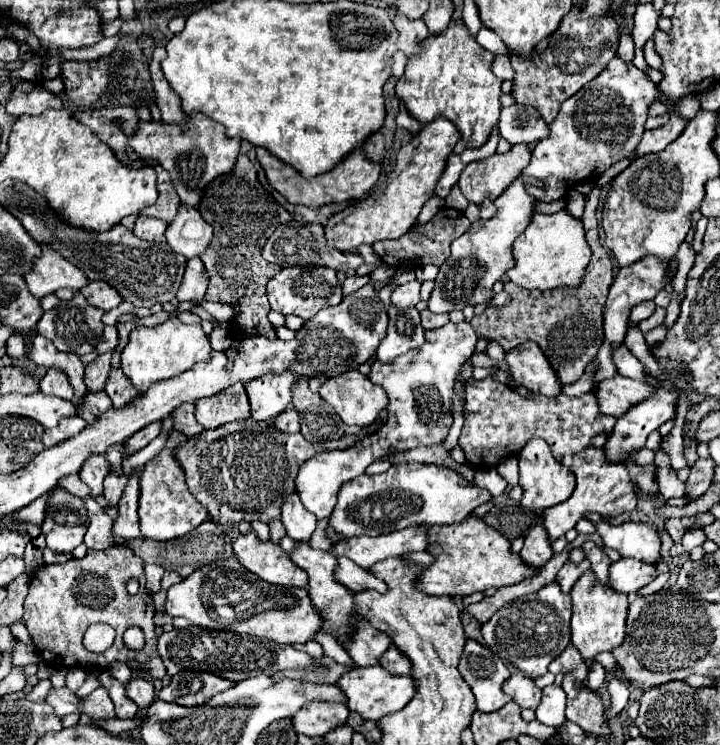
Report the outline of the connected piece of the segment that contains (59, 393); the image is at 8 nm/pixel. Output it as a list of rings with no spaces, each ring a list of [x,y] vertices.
[[[49,369],[47,375],[39,381],[39,389],[45,395],[53,395],[53,397],[61,397],[61,399],[73,399],[73,389],[67,381],[67,375],[63,371],[57,369]]]

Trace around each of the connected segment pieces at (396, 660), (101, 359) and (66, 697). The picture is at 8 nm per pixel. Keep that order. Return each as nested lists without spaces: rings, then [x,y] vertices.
[[[391,645],[391,649],[381,657],[381,665],[391,673],[411,673],[411,659],[407,659],[395,645]]]
[[[103,353],[93,363],[89,363],[85,367],[85,381],[87,381],[87,387],[89,387],[91,393],[97,393],[97,391],[105,389],[109,369],[111,369],[109,361],[111,361],[111,353]]]
[[[63,687],[63,689],[51,689],[47,695],[47,703],[55,709],[55,715],[63,717],[67,713],[81,713],[79,705],[83,705],[83,699]]]

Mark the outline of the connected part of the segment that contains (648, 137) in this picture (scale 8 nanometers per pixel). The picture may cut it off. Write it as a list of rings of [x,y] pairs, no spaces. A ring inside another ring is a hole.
[[[671,115],[667,125],[654,130],[645,130],[641,143],[635,149],[635,159],[641,157],[641,155],[647,155],[647,153],[663,151],[671,141],[675,141],[681,135],[685,125],[687,125],[685,119],[681,119],[677,115]]]

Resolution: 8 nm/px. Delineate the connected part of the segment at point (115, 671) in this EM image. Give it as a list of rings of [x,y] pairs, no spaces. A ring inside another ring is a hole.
[[[111,663],[109,665],[109,671],[111,675],[117,679],[117,681],[129,681],[131,679],[131,669],[125,665],[125,663]]]

